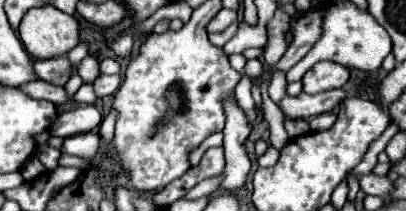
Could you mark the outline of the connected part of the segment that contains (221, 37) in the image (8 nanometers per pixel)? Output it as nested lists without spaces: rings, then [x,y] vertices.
[[[234,22],[234,24],[230,24],[224,32],[218,32],[218,34],[208,34],[208,38],[210,38],[210,42],[214,44],[214,46],[224,46],[234,34],[236,34],[236,30],[238,30],[238,22]]]

